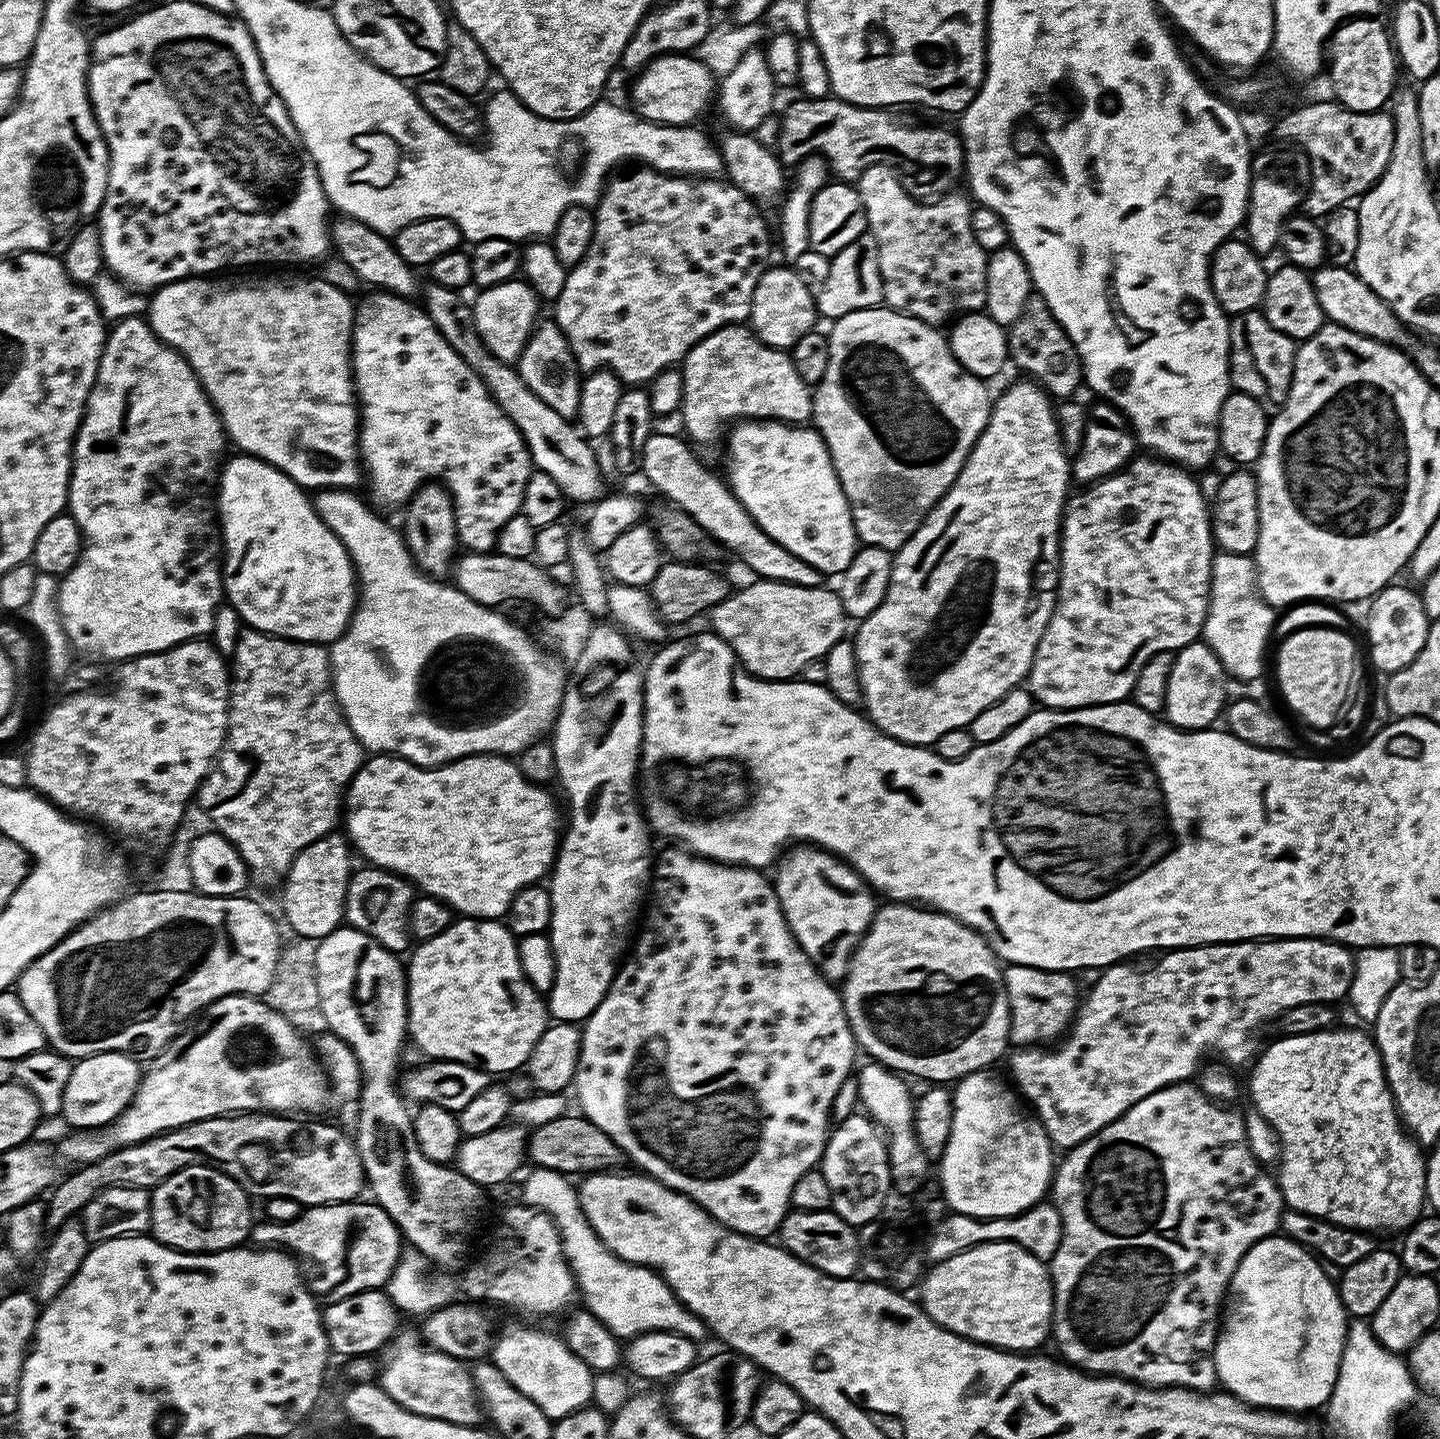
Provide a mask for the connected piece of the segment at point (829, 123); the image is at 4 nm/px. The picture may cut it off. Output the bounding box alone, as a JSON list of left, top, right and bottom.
[774,98,964,202]

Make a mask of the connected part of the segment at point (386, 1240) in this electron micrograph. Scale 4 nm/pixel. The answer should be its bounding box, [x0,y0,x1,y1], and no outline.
[250,1198,402,1304]

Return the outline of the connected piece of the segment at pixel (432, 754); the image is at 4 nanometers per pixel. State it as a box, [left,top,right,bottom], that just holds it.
[311,488,568,768]

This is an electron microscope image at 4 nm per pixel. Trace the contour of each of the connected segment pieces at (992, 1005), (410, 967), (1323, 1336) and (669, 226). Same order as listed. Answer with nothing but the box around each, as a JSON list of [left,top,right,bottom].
[[842,902,1010,1086],[406,918,550,1074],[1212,1234,1350,1414],[554,166,774,386]]

